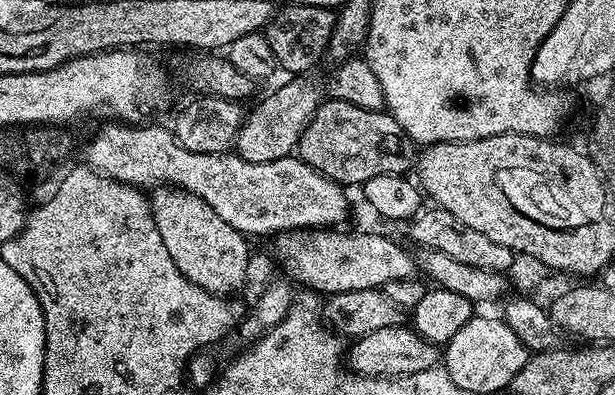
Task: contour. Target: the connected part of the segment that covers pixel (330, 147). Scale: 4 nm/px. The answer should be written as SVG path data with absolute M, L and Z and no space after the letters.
M328 98L320 102L315 115L309 121L309 125L299 138L297 148L298 158L308 163L313 169L317 169L325 177L329 177L335 183L348 185L365 184L371 177L378 177L382 174L395 174L406 176L410 167L413 167L413 144L411 138L393 121L393 117L387 114L386 110L370 111L361 109L357 105L349 105L349 101Z

